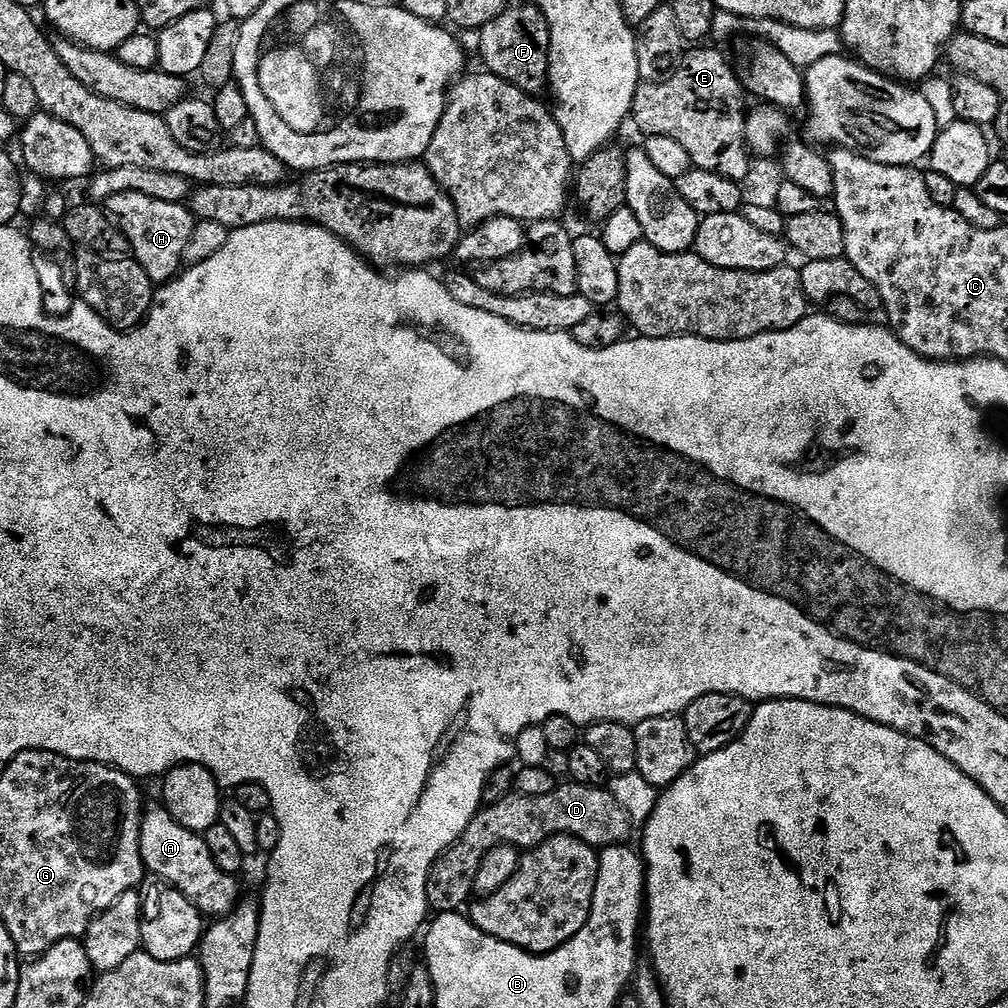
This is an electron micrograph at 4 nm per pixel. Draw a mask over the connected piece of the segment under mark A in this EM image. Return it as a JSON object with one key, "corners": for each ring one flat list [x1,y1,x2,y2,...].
{"corners":[[163,803,145,807,140,831,140,849,145,869,152,872,163,883,177,888,205,917,219,918,236,909,242,893,236,885,237,877,223,873,215,865,210,850,199,832,186,830,186,826,178,826,174,818,165,810]]}

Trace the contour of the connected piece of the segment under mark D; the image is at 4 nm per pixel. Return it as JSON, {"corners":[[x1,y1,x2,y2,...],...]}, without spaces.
{"corners":[[560,782,557,783,554,790,550,790,550,794,511,795,494,801,489,808,488,805,481,807,480,811,476,813,476,817,470,822,470,826,466,826,464,833,434,862,426,882,426,898,429,909,433,913,460,912,463,909,463,904,467,905,473,899,478,866,482,866,482,858,486,858,486,854,499,844,509,844,515,848,527,850,537,848,552,836,573,836,586,842,591,848,603,850,615,844,628,844,631,841,632,831,634,831,632,819,626,814,626,810,622,810,622,806,618,806,614,794,610,794,607,787]]}

